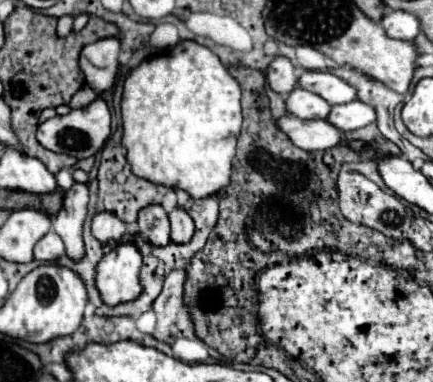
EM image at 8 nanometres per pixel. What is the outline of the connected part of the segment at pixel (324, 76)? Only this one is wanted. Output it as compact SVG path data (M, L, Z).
M302 71L298 77L298 85L306 91L318 93L320 97L326 97L330 105L356 99L356 89L330 71Z

